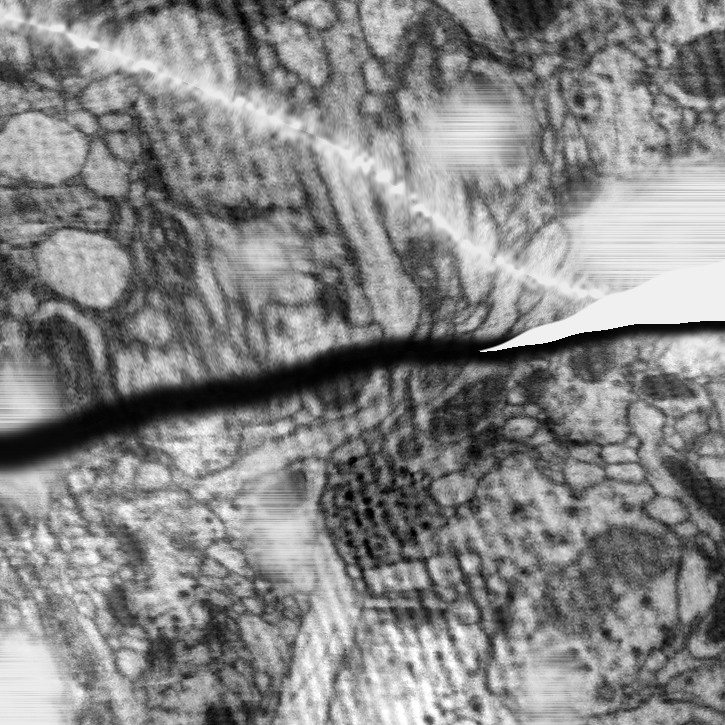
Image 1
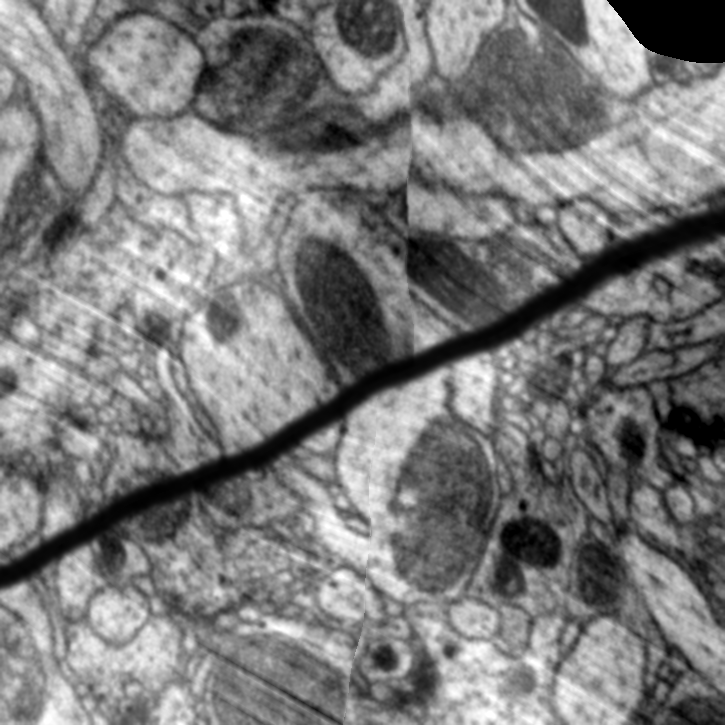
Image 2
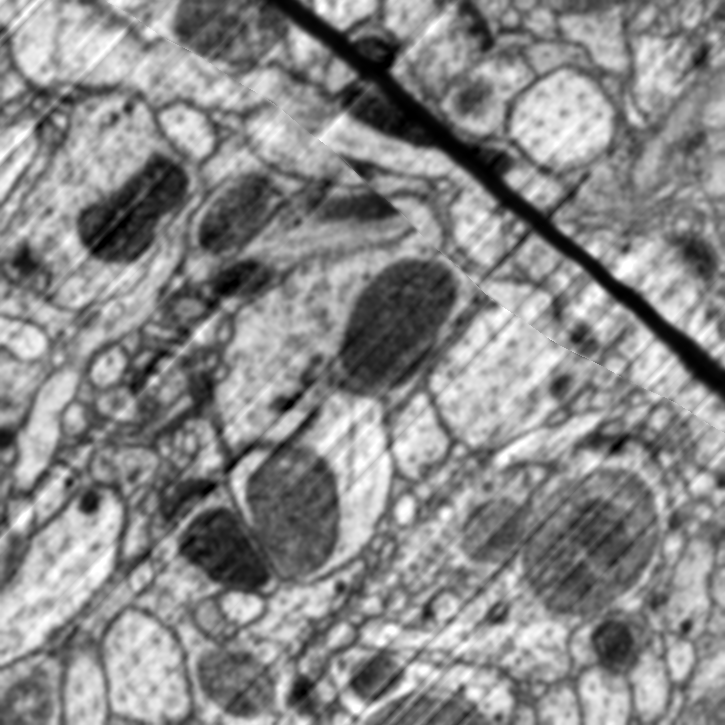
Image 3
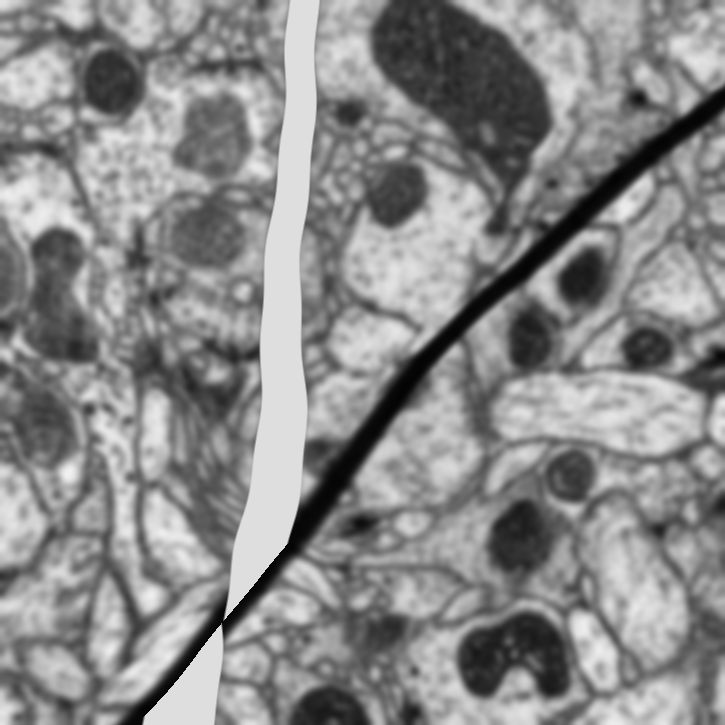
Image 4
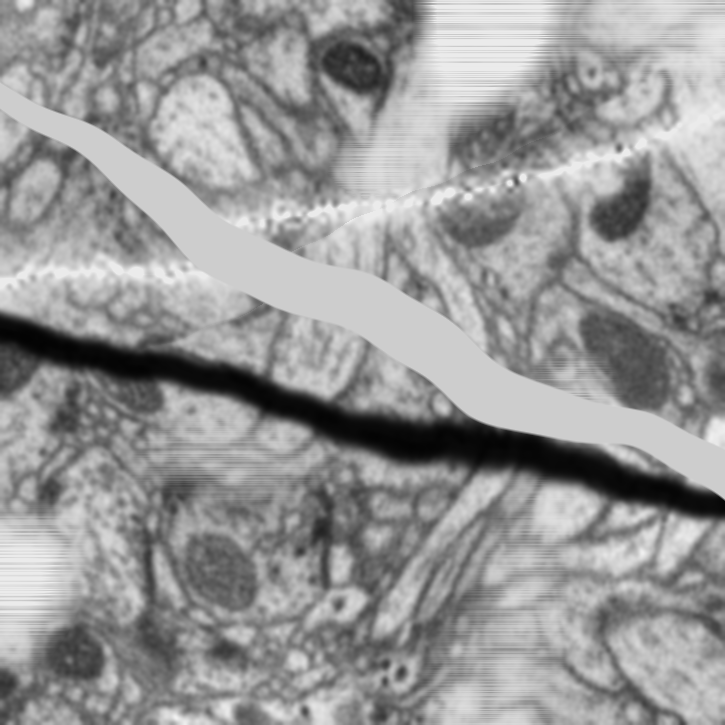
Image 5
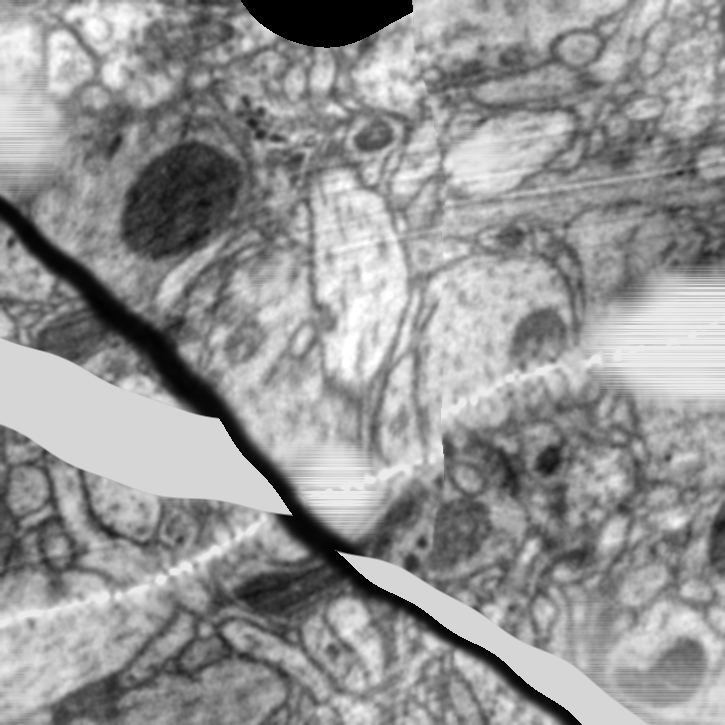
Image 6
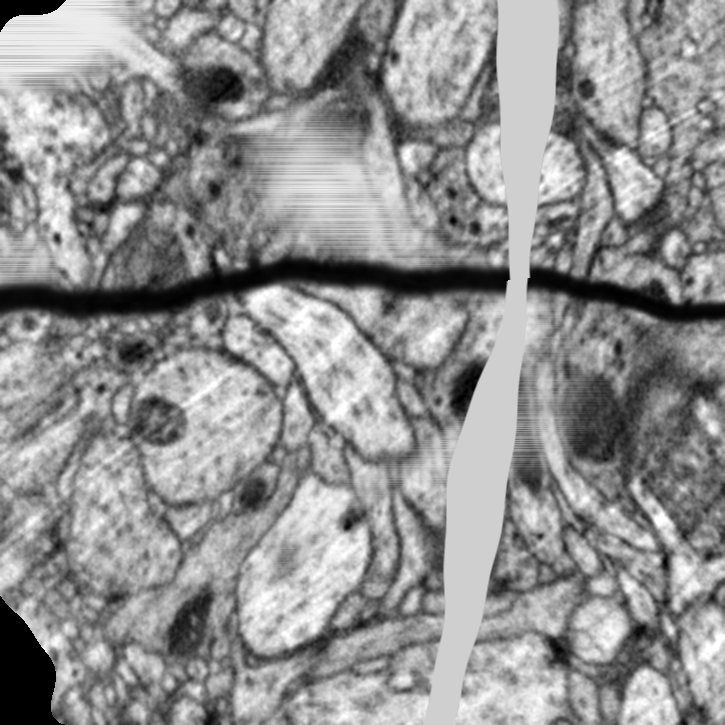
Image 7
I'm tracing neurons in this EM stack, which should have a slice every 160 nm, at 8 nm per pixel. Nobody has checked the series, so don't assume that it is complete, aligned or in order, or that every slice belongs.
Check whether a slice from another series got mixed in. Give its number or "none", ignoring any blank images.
1

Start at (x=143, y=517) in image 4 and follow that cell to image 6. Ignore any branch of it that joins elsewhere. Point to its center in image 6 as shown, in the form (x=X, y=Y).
(x=125, y=561)

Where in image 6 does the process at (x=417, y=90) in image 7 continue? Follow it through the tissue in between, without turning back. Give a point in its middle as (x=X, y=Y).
(x=56, y=653)

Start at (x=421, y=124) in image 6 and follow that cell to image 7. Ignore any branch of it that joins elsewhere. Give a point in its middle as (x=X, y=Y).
(x=372, y=484)

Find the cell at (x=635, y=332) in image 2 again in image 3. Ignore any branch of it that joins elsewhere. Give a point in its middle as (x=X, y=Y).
(x=108, y=368)

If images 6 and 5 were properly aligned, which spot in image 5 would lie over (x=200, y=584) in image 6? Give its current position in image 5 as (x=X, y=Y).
(x=536, y=532)

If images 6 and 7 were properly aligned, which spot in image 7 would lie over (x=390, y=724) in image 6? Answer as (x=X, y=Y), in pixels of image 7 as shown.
(x=153, y=50)

